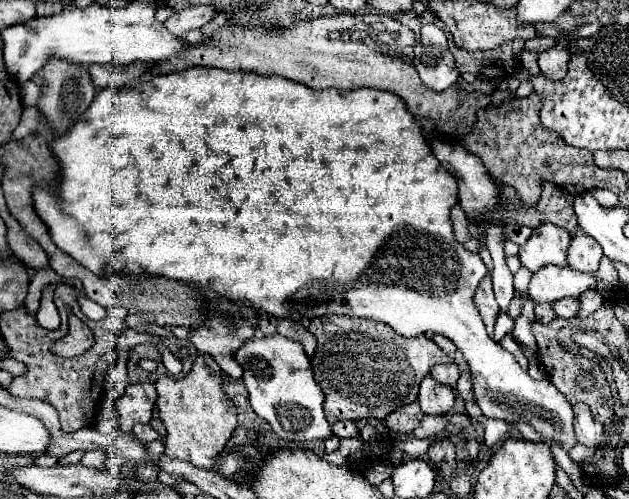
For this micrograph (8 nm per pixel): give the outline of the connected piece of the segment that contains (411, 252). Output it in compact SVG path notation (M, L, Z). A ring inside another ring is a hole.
M191 66L187 70L155 76L147 72L139 78L137 86L111 86L97 92L91 106L85 110L83 120L69 128L69 132L63 132L54 138L51 152L61 168L61 184L57 184L53 192L49 192L49 188L33 188L33 208L37 208L37 216L45 220L53 242L63 252L73 256L79 264L85 264L85 268L89 268L91 272L106 276L117 272L133 286L143 286L143 280L149 276L191 282L213 288L217 294L233 300L233 304L237 304L239 308L267 312L271 316L289 318L295 322L303 318L313 320L315 316L331 312L385 322L397 334L407 338L427 332L443 334L451 338L455 346L463 352L471 372L473 394L485 416L505 422L527 422L537 434L555 440L567 452L575 446L577 438L573 430L571 402L549 380L533 380L519 366L513 354L509 354L493 338L489 338L473 302L473 294L489 270L479 254L465 250L453 238L449 210L457 202L457 182L433 156L425 134L421 132L413 114L409 114L409 110L405 108L405 102L391 92L371 88L361 88L353 92L329 88L317 92L281 76L261 76L243 70L231 72L211 66ZM115 257L117 262L111 266L110 261Z

